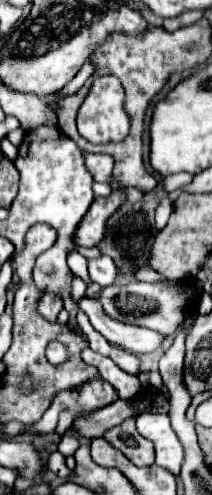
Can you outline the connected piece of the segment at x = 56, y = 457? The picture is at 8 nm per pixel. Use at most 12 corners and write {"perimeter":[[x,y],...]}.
{"perimeter":[[60,452],[48,456],[48,468],[60,478],[68,478],[72,472],[62,462]]}

